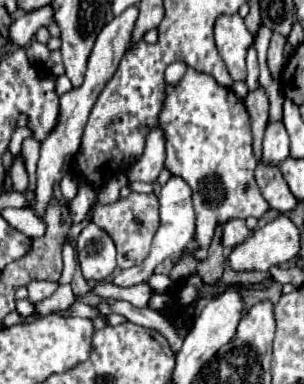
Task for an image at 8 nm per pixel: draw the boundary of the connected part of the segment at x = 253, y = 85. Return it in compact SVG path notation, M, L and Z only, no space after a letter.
M251 45L247 51L247 79L245 79L249 91L255 91L259 87L259 65L257 65L257 51Z

